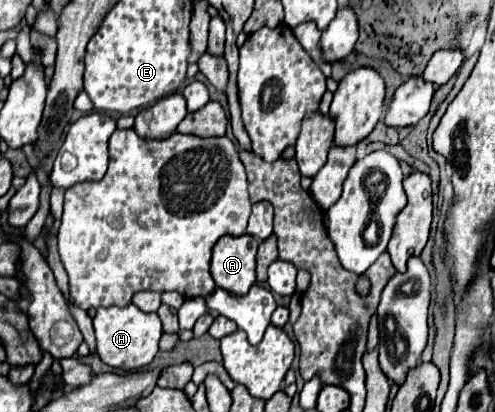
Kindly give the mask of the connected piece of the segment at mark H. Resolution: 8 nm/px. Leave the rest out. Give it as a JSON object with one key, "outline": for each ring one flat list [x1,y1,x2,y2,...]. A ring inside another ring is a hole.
{"outline":[[134,304,118,308,98,308,94,316,94,332,98,340,98,356,104,364,122,370,138,370,154,360,158,354,158,342,162,336,162,324,158,314,146,314]]}

